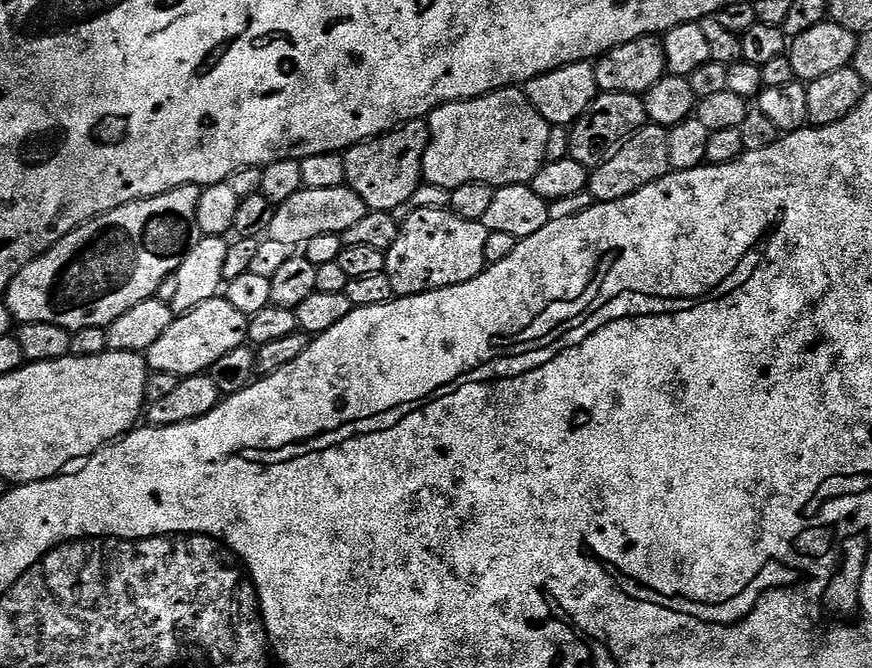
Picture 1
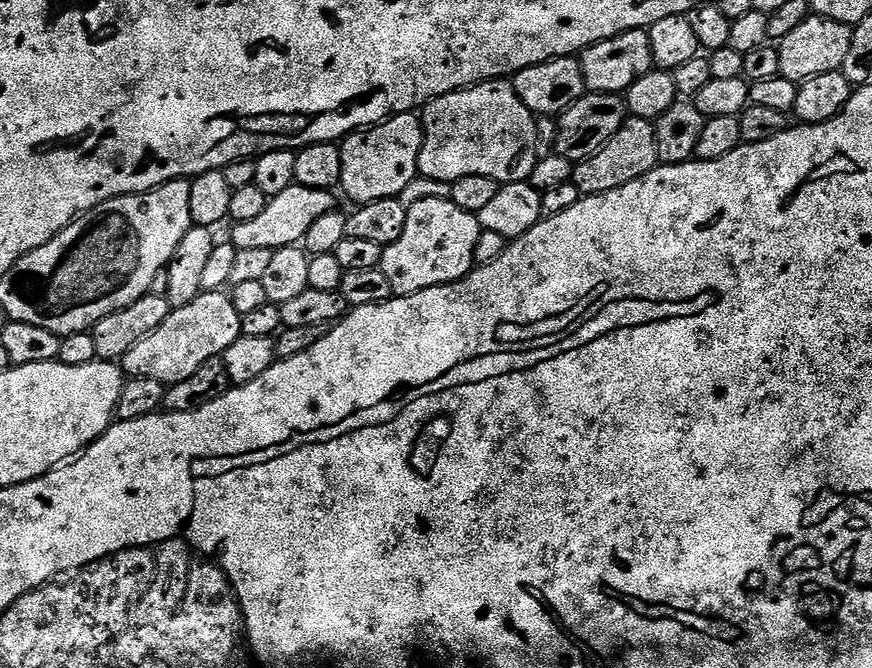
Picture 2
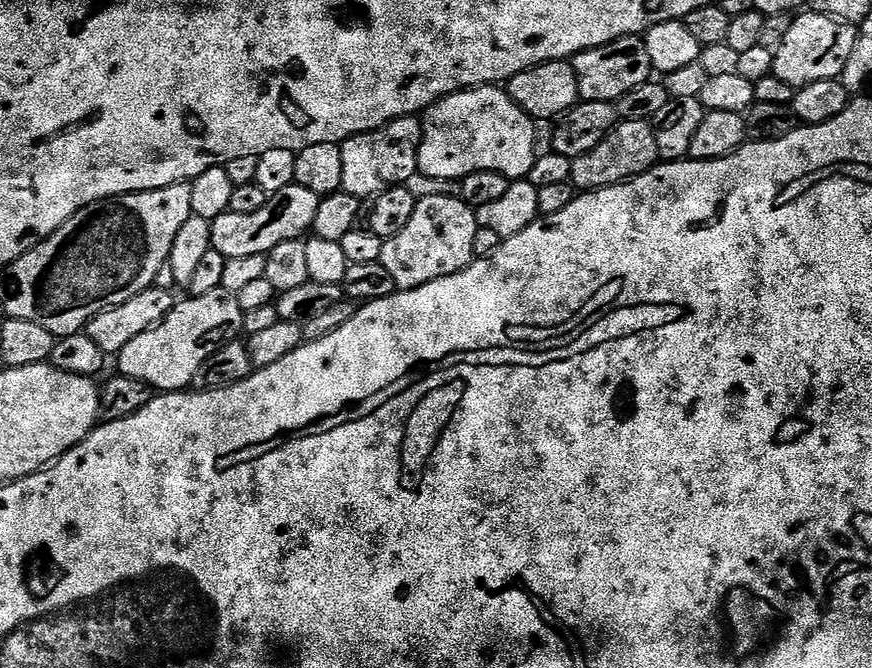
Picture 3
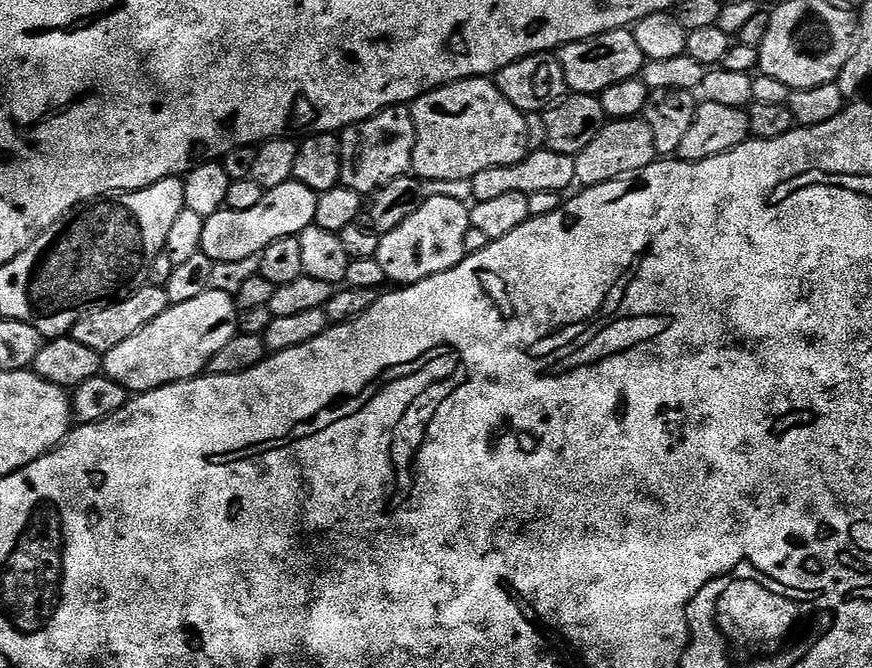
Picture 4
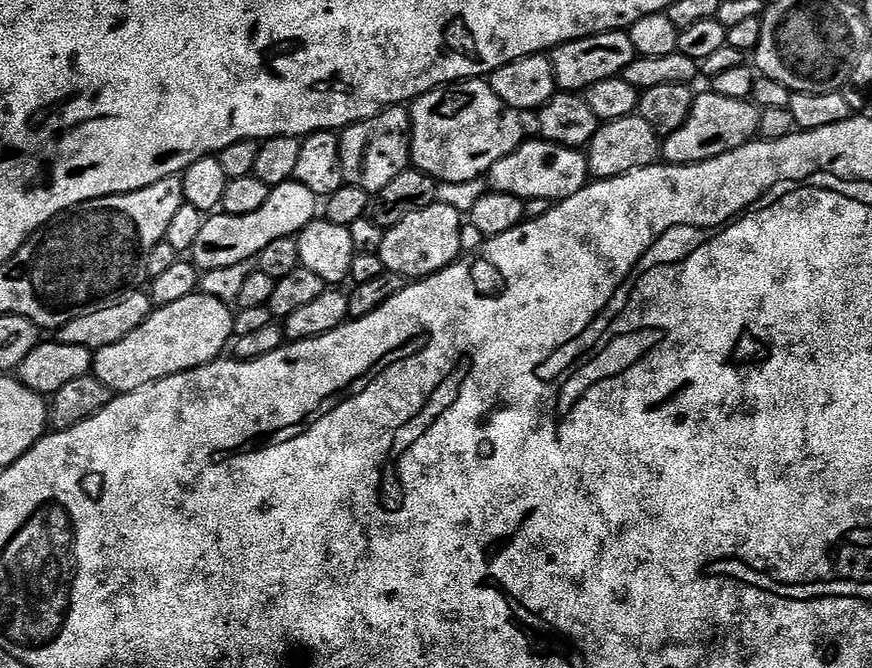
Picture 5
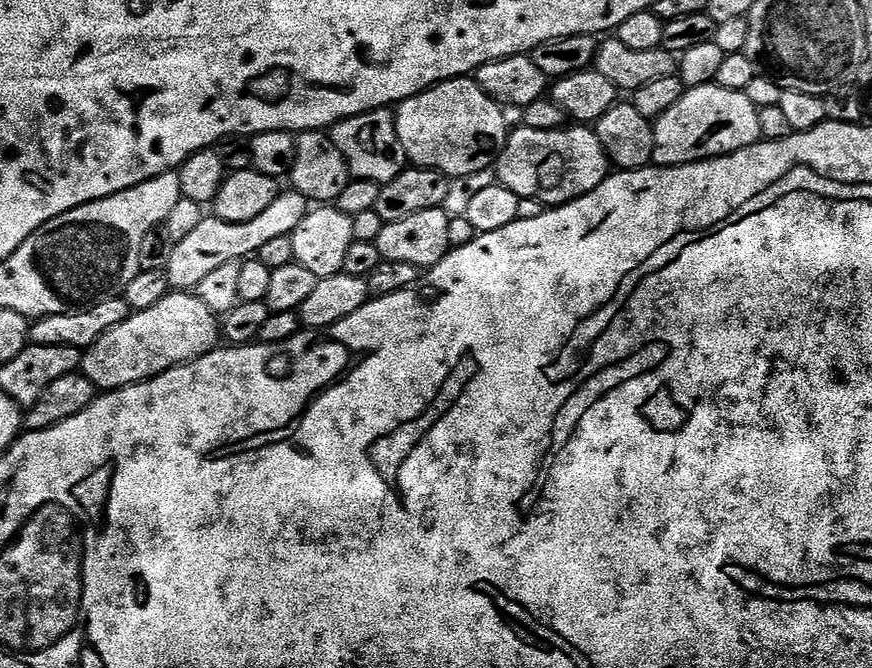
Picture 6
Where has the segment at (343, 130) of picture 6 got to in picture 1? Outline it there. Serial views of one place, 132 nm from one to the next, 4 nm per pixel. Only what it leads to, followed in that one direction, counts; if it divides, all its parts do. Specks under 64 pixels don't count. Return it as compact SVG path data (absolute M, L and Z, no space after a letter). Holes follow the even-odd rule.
M421 118L410 120L406 124L393 128L391 132L385 132L382 136L373 136L371 140L363 140L360 144L353 144L343 153L346 166L346 184L353 188L366 202L366 206L373 212L395 213L396 208L402 208L412 199L412 195L422 187L424 180L424 151L428 145L428 121Z

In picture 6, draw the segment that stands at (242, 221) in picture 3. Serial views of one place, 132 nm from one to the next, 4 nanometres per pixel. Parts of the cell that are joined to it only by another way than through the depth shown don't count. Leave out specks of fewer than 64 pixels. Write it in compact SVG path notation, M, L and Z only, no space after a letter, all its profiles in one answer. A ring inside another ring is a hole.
M291 190L281 191L258 214L258 218L250 218L250 222L241 224L230 224L215 218L204 218L186 238L175 241L176 248L166 256L166 280L173 289L176 290L195 290L206 278L206 274L211 274L213 270L218 270L218 266L223 266L225 262L243 261L253 254L259 253L266 242L271 242L273 238L291 236L292 231L302 222L302 218L310 211L310 201L304 196L299 196L297 192Z

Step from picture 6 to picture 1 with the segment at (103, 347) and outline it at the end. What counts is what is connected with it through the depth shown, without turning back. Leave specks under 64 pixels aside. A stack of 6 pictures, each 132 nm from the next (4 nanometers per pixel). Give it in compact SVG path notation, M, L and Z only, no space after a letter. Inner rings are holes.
M217 298L202 302L202 306L177 315L173 319L170 330L166 330L166 334L162 334L162 338L158 338L154 346L150 346L146 354L148 367L152 372L161 372L181 378L207 373L214 366L214 362L218 362L218 358L230 354L230 350L238 350L248 344L248 322L249 317L244 316L242 310L234 310L234 306L230 306L230 302L226 299Z

